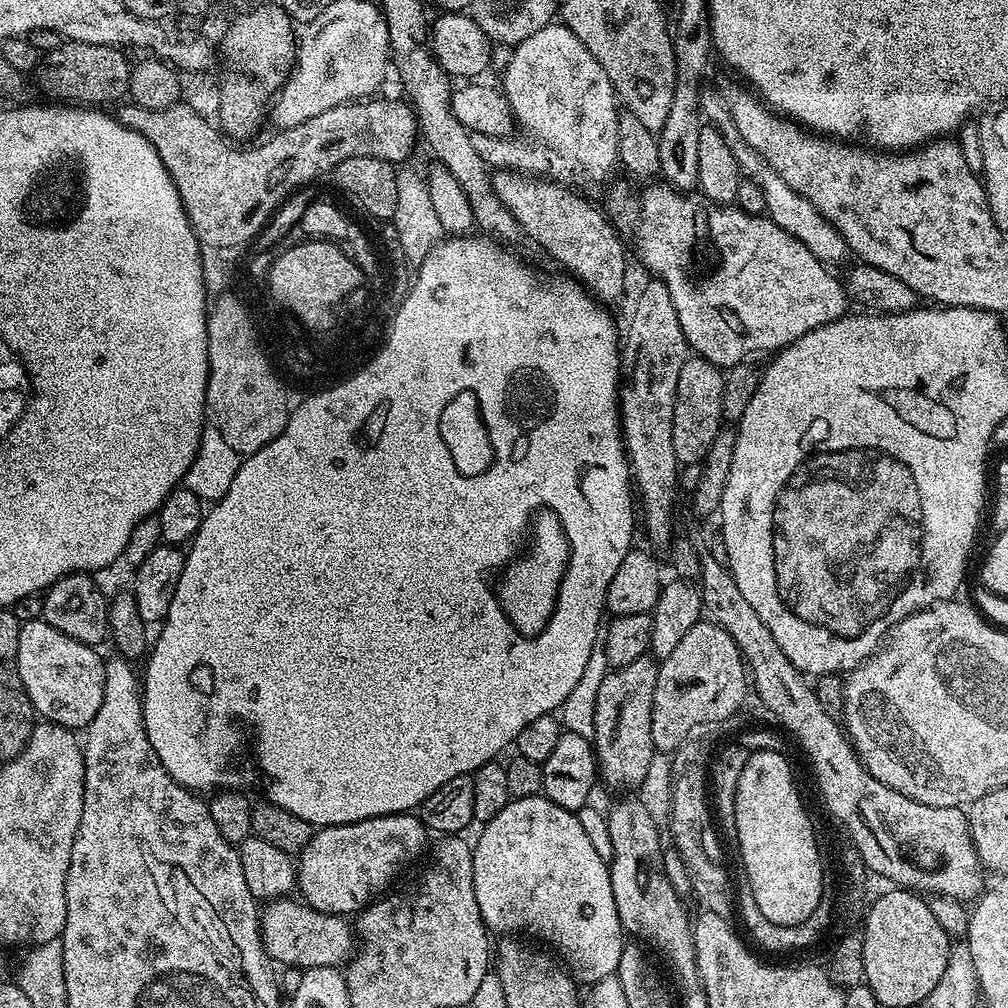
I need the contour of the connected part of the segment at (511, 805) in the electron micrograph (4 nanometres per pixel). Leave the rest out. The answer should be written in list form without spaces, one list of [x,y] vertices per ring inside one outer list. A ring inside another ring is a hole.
[[[541,794],[539,796],[509,799],[507,806],[498,810],[498,814],[494,814],[494,818],[490,818],[481,828],[484,829],[481,830],[480,837],[474,840],[472,861],[474,862],[474,898],[478,898],[478,910],[482,914],[484,925],[493,933],[524,934],[520,932],[529,932],[530,935],[537,936],[538,939],[545,940],[548,944],[553,944],[564,955],[565,961],[563,960],[563,963],[567,965],[571,975],[577,981],[595,982],[607,976],[616,975],[616,967],[622,958],[622,950],[626,943],[626,933],[620,924],[618,907],[615,906],[609,861],[602,854],[598,854],[598,850],[594,850],[594,845],[590,842],[589,836],[586,835],[586,830],[582,830],[579,815],[558,806],[554,802],[550,802],[547,796]]]

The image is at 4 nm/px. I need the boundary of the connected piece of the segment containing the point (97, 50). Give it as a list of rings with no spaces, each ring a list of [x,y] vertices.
[[[77,40],[61,43],[58,50],[43,53],[42,63],[34,73],[35,87],[39,91],[41,88],[48,95],[45,97],[55,98],[60,102],[75,102],[80,106],[108,106],[104,104],[112,104],[120,99],[123,101],[128,96],[133,65],[128,64],[127,58],[120,52],[123,51],[111,44],[87,44]]]

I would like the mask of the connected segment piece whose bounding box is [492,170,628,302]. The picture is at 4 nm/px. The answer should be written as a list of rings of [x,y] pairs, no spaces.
[[[507,170],[493,171],[492,185],[494,194],[498,194],[500,201],[514,214],[521,229],[527,235],[529,232],[565,268],[561,269],[579,280],[597,300],[608,302],[607,300],[616,300],[623,294],[624,271],[627,270],[628,264],[624,261],[624,244],[616,233],[617,225],[615,223],[612,225],[590,201],[583,200],[580,197],[583,195],[577,194],[571,187],[555,183],[547,178]]]

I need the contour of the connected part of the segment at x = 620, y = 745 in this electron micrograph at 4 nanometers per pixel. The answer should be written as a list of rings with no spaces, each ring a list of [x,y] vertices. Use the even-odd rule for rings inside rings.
[[[651,655],[638,658],[621,668],[612,668],[602,679],[594,707],[591,739],[598,765],[598,776],[612,788],[639,789],[656,747],[652,741],[654,686],[658,686],[659,663]]]

